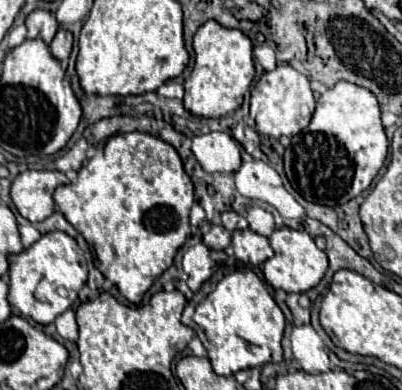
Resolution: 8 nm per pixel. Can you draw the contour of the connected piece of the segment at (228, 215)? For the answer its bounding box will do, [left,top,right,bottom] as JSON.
[221,211,247,231]

